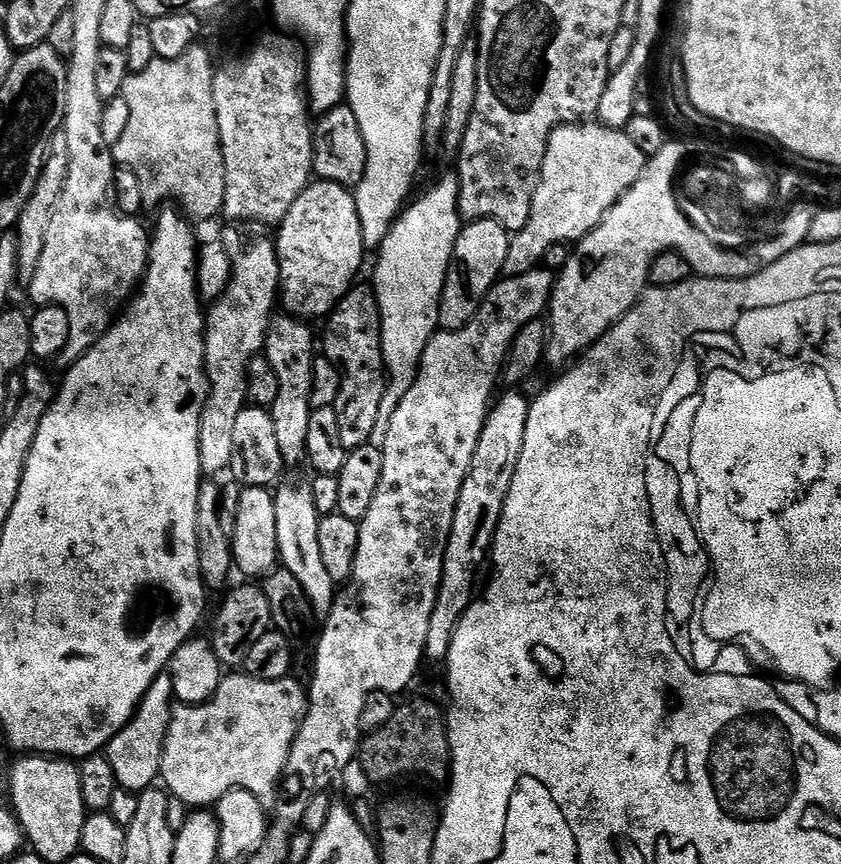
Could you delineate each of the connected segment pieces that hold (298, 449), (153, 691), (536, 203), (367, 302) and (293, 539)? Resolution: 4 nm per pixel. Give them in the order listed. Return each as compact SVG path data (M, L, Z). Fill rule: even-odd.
M291 314L273 315L264 339L262 355L274 366L278 374L278 398L271 406L274 434L278 437L278 450L282 450L285 465L292 466L305 459L306 426L310 426L312 413L312 332L303 319Z
M168 674L156 676L150 690L146 690L132 721L111 740L106 749L119 787L138 794L157 781L161 768L161 752L173 711L172 677Z
M599 122L566 124L563 128L555 128L548 139L548 149L540 167L540 183L532 195L530 218L524 229L511 237L512 245L506 254L503 275L520 276L531 272L543 261L544 251L550 246L579 242L589 236L600 225L600 219L632 189L634 182L638 182L648 161L649 157L644 156L621 129L608 128Z
M371 287L349 288L332 309L326 323L322 356L340 372L340 389L334 407L338 414L338 435L342 437L342 446L351 450L369 443L375 432L377 435L381 423L386 369L384 351L380 349L380 307L376 304L375 291Z
M281 483L275 491L275 522L277 523L279 561L290 570L294 578L302 584L313 615L318 619L327 619L330 609L335 604L336 585L326 566L323 565L319 549L318 526L320 519L311 487L300 484Z

